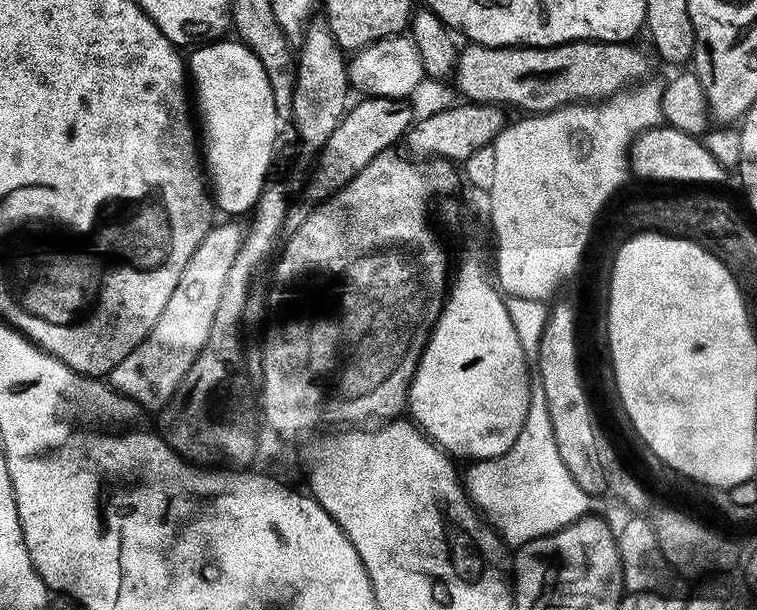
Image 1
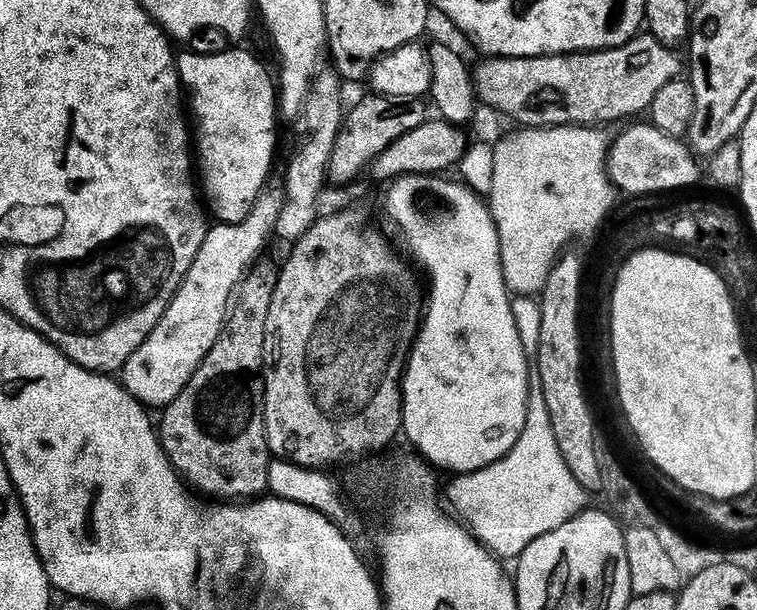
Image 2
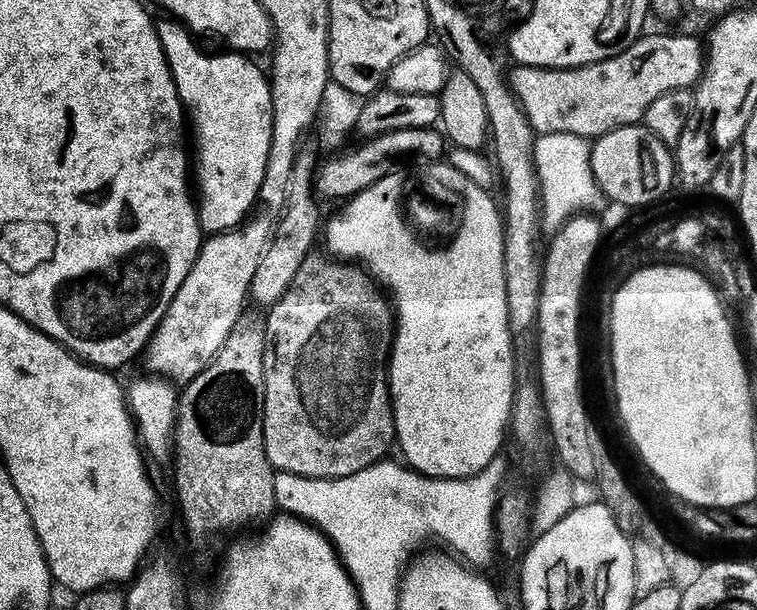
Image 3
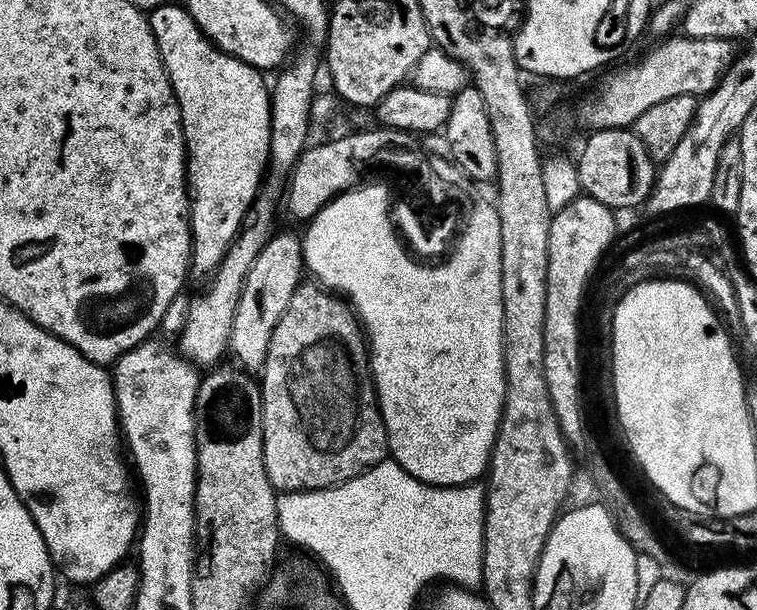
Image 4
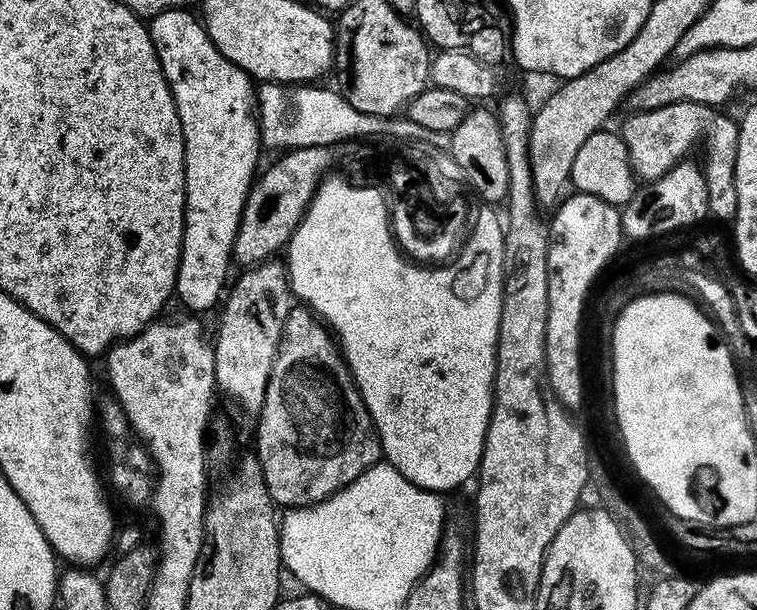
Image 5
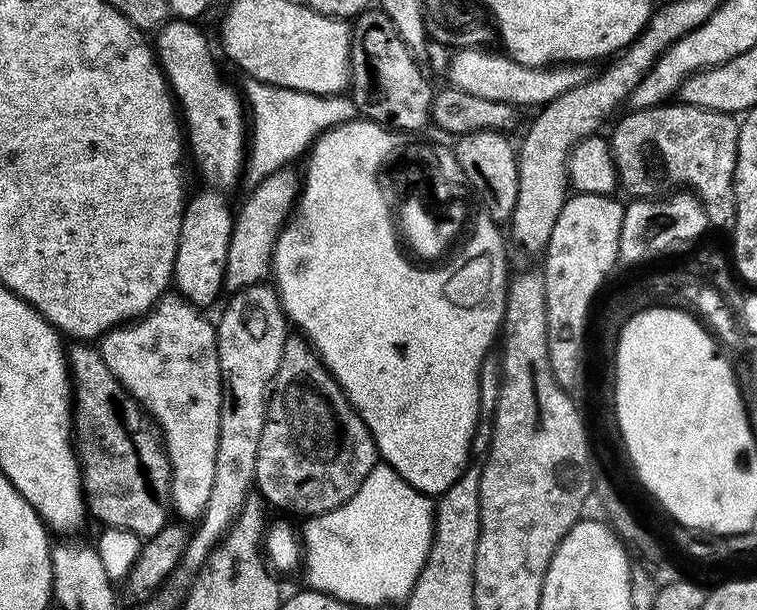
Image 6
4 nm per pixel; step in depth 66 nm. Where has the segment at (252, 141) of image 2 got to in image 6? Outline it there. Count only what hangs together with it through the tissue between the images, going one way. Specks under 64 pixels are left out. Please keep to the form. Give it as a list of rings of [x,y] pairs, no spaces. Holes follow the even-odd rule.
[[[169,20],[155,33],[154,51],[160,69],[164,71],[164,79],[168,81],[175,103],[182,113],[186,125],[186,144],[190,156],[192,152],[196,159],[196,168],[200,171],[201,178],[212,188],[232,188],[236,183],[241,183],[246,163],[246,104],[238,96],[236,100],[230,89],[224,88],[220,72],[216,69],[216,60],[212,57],[212,48],[196,26],[190,20]],[[200,192],[184,205],[172,279],[175,291],[190,301],[195,308],[208,310],[219,298],[220,292],[222,293],[226,250],[230,246],[233,219],[233,209],[228,209],[228,200],[220,192]]]

